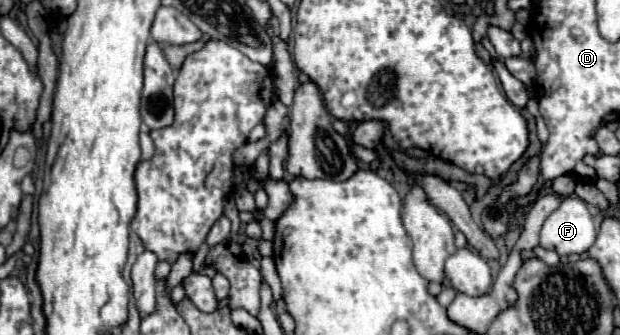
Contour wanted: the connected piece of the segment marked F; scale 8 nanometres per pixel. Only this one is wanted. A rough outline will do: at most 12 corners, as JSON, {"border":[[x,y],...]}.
{"border":[[569,195],[545,219],[541,247],[581,255],[597,231],[587,203]]}

